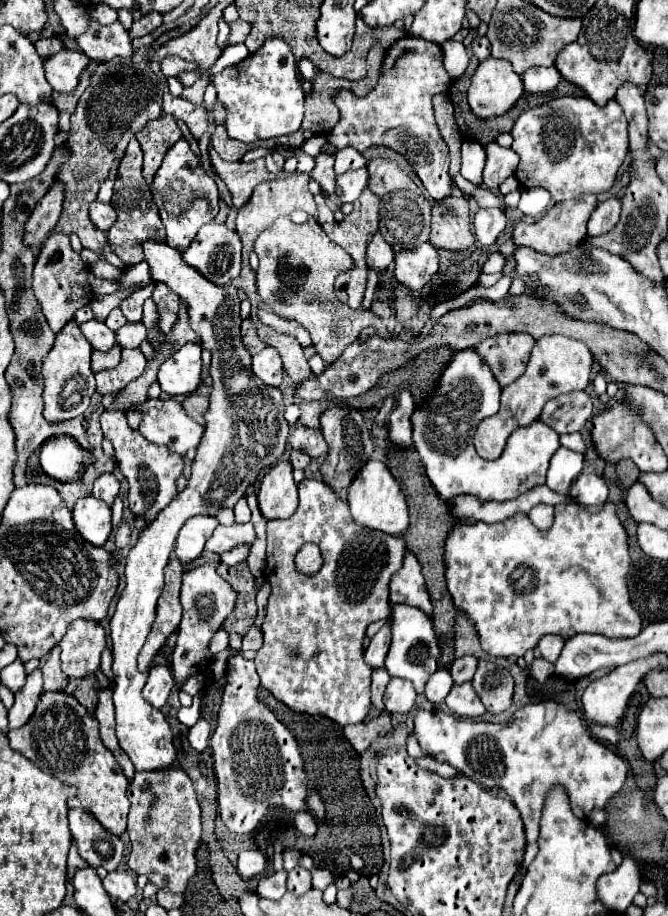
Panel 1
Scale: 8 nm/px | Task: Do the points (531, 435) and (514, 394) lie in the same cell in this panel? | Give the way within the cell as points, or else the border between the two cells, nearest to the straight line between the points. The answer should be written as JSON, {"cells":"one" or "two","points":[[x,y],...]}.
{"cells":"two","points":[[481,457],[486,460],[498,459],[501,453],[503,453],[508,438],[518,428],[533,424],[533,421],[539,420]]}

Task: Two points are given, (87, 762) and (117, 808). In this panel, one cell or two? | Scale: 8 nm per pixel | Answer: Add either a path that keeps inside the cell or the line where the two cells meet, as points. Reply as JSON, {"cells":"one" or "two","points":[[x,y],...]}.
{"cells":"one","points":[[84,783]]}

